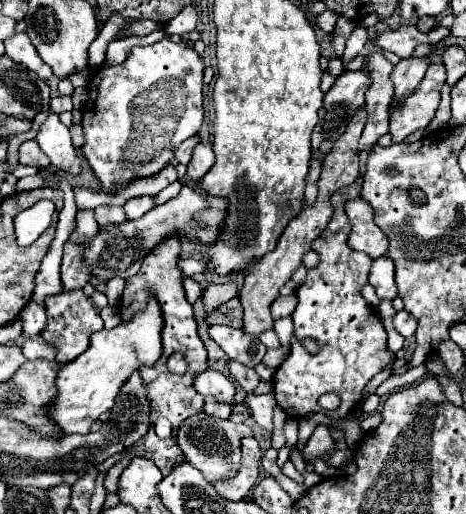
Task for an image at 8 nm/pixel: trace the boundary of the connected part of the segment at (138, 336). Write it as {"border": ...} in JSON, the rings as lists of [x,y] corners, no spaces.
{"border":[[[149,297],[147,307],[133,315],[133,319],[113,327],[101,329],[91,335],[89,349],[75,361],[63,365],[57,375],[57,399],[49,409],[49,417],[65,433],[89,433],[95,419],[109,411],[119,395],[121,387],[129,381],[133,371],[141,367],[153,367],[163,353],[161,343],[163,313],[155,297]]]}

